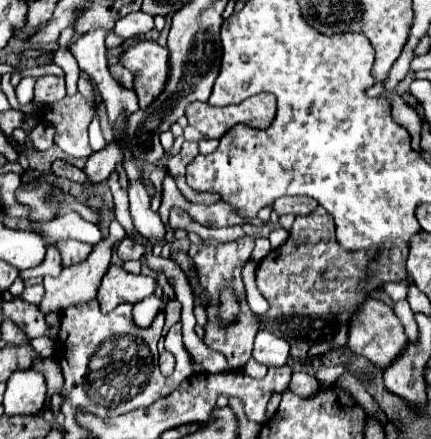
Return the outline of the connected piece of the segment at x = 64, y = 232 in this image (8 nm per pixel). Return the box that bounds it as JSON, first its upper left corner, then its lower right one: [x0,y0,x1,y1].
[31,212,103,246]

